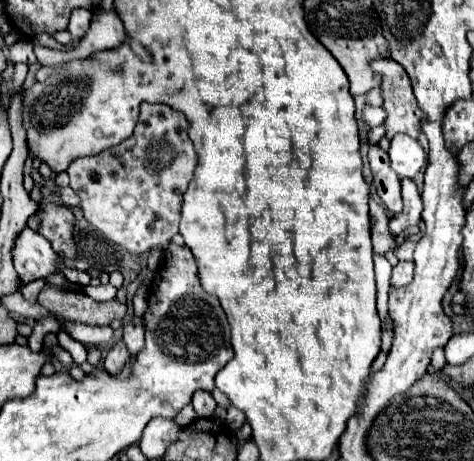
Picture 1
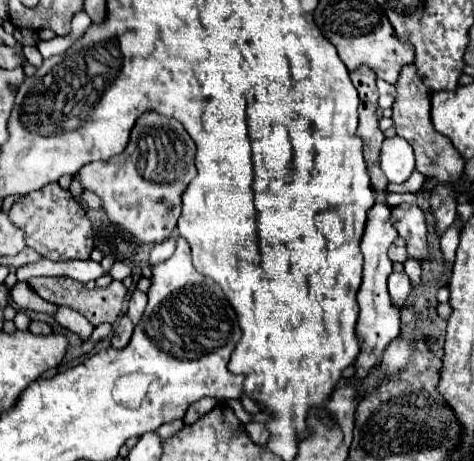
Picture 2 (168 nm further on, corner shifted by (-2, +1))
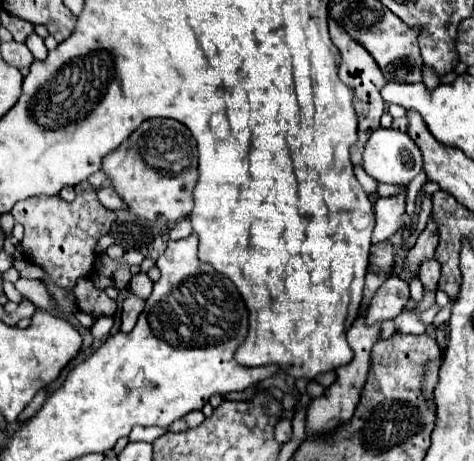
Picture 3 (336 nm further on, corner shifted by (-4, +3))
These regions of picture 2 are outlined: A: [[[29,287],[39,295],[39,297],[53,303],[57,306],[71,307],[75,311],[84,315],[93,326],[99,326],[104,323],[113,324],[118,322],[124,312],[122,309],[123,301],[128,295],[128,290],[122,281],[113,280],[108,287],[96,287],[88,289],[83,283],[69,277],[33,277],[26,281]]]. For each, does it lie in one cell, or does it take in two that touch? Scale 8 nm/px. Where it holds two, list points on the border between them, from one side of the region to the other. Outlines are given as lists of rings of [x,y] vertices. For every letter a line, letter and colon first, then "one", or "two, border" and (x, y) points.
A: one

